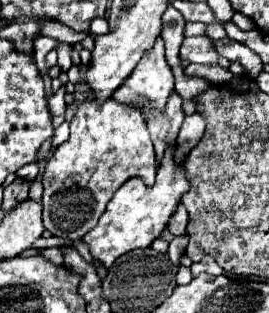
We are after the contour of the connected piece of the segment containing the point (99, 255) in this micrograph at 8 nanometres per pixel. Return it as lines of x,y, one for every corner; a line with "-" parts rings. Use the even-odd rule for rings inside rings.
176,142
168,144
164,158
160,160
154,186
146,186
140,176
134,176
116,190
114,198
108,202
106,212
100,216
100,224
82,238
90,246
94,260
110,268
118,256
134,248
148,248
168,226
170,216
176,212
184,192
190,190
190,180
186,178
184,164
176,162
174,158
176,152
178,152
178,144

